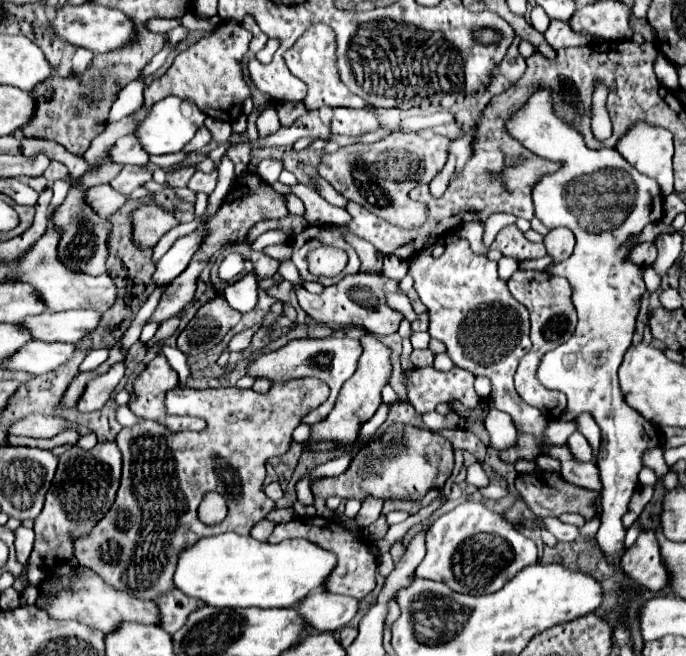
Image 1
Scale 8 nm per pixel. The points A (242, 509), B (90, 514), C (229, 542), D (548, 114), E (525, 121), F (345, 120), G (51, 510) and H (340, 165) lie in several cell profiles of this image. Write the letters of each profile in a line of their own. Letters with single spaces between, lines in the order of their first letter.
A
B G
C
D E
F
H

